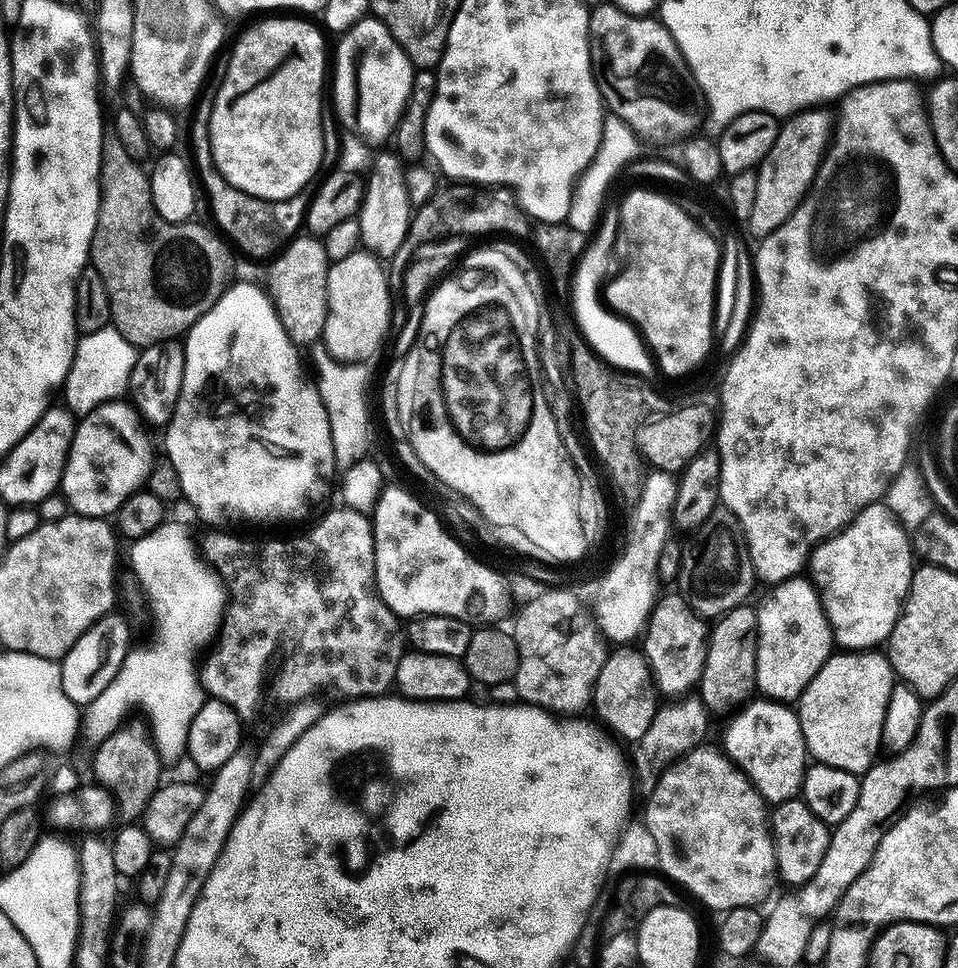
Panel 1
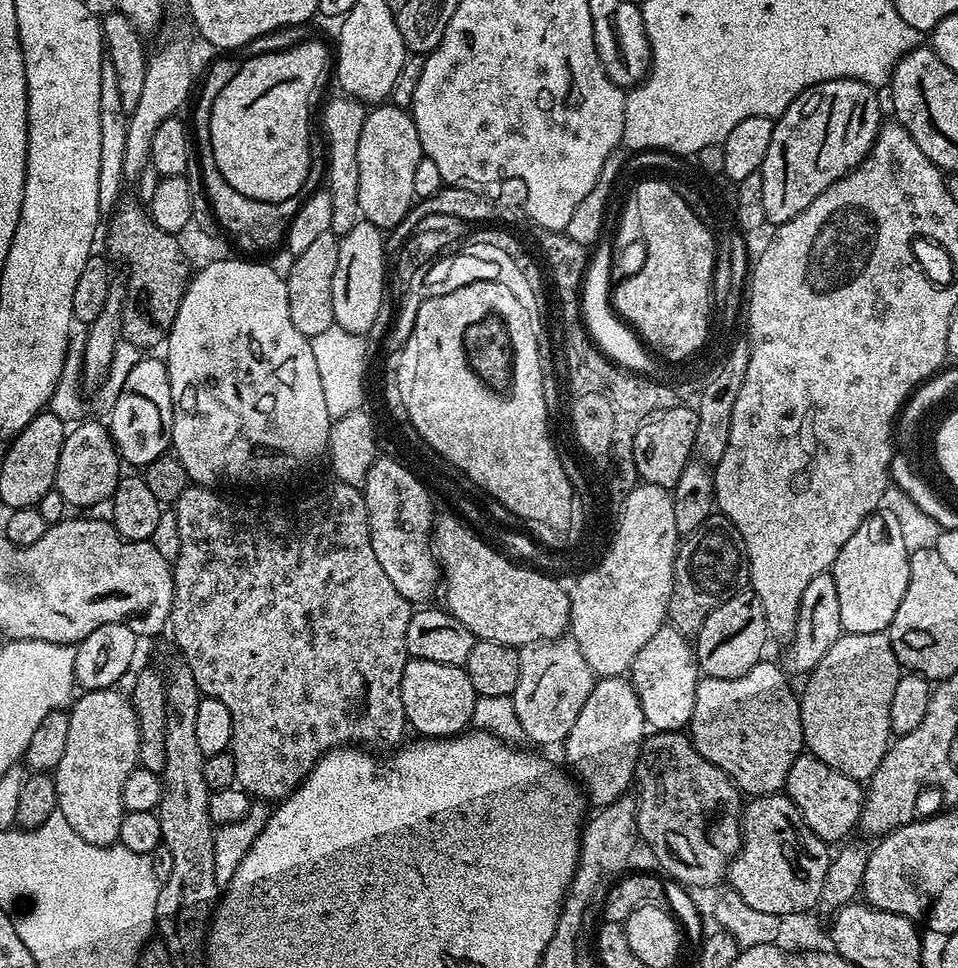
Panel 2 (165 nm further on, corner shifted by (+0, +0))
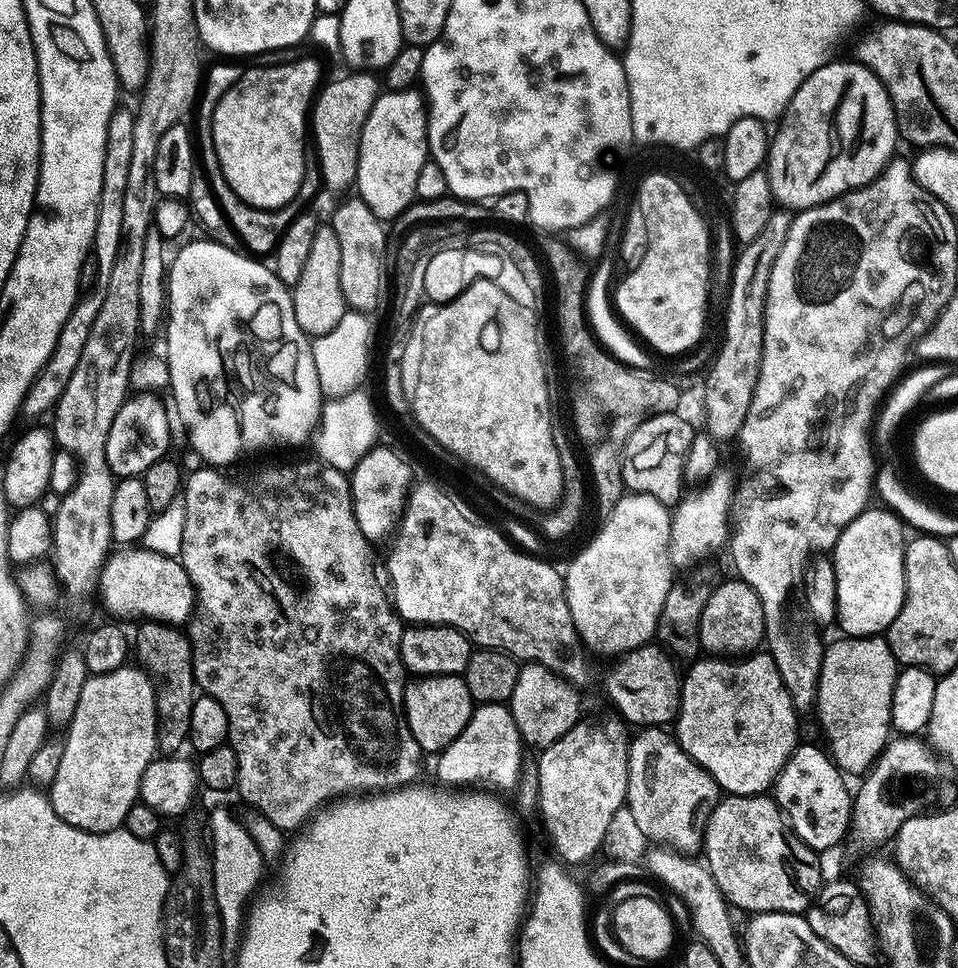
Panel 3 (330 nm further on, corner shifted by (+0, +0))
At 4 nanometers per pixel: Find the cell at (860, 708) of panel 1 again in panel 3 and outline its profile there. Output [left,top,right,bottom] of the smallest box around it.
[816,635,898,774]

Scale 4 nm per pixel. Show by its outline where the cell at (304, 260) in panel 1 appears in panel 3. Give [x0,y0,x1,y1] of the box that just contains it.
[291,226,346,338]

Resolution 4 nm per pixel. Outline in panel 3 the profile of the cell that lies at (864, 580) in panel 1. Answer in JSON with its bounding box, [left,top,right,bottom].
[830,507,905,636]

